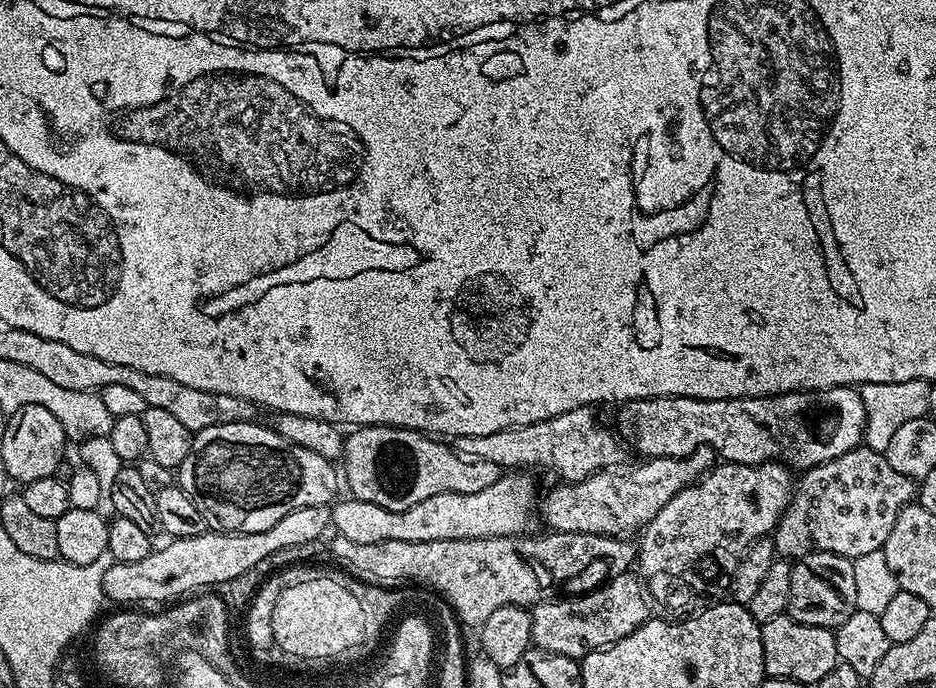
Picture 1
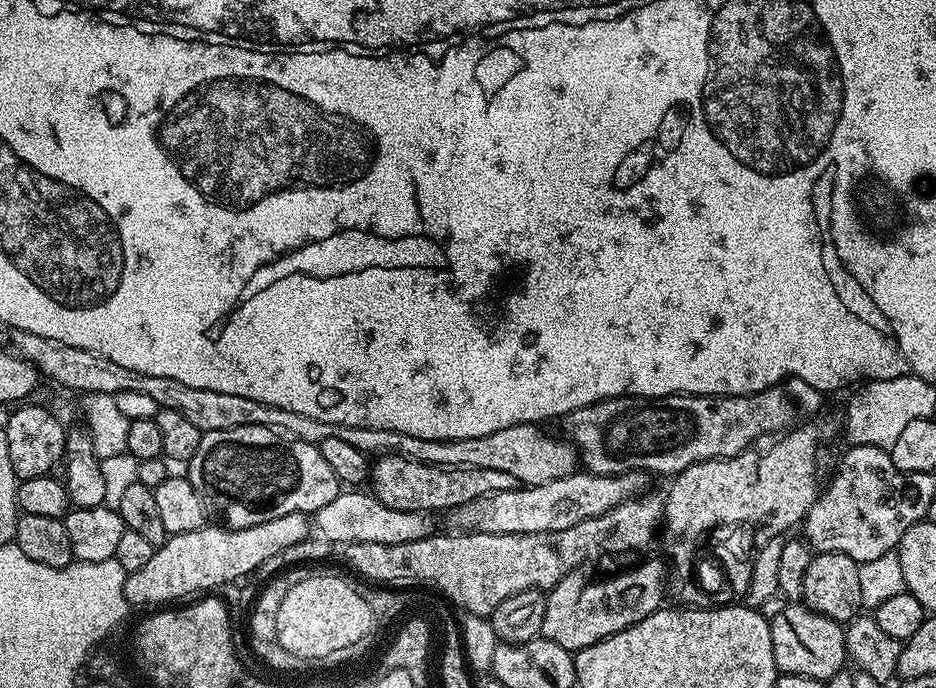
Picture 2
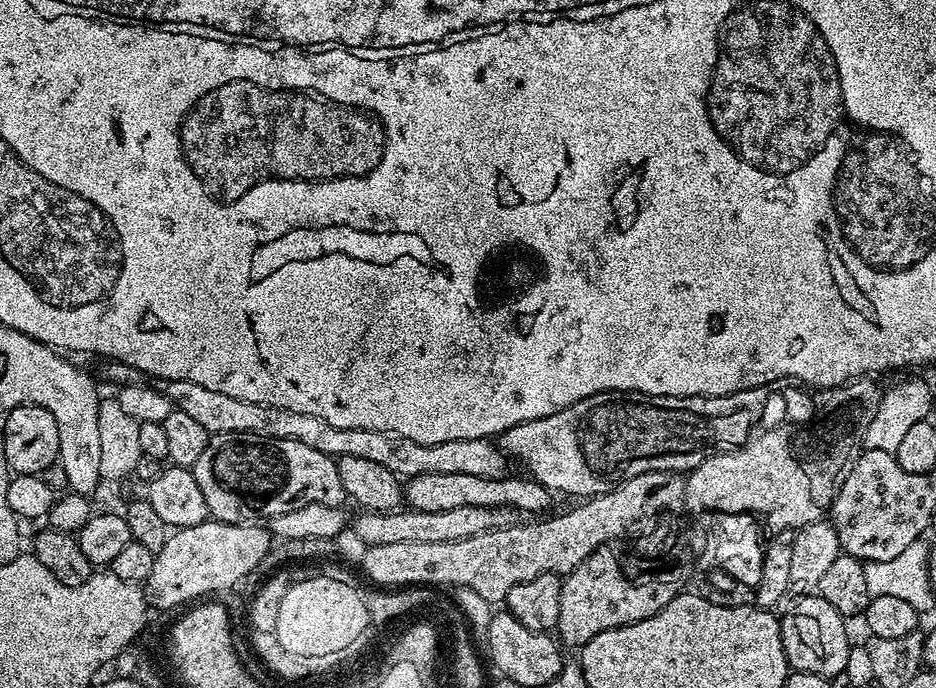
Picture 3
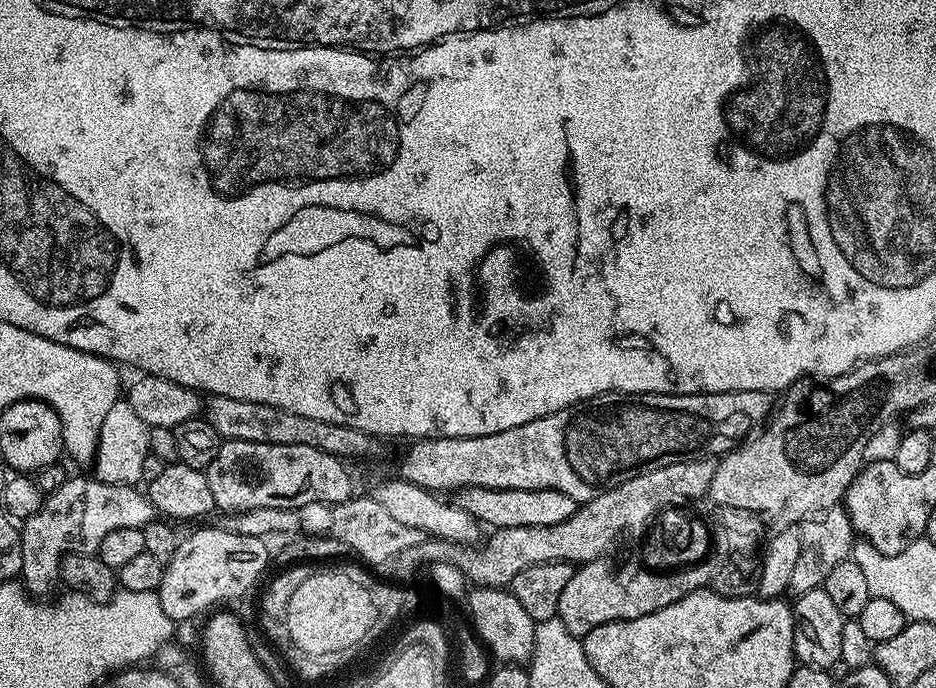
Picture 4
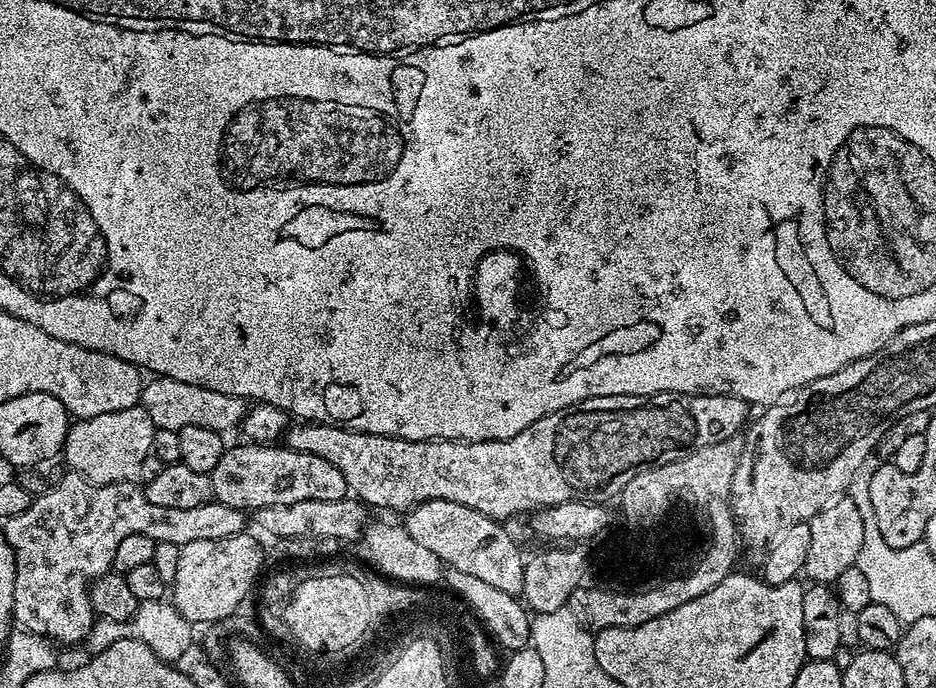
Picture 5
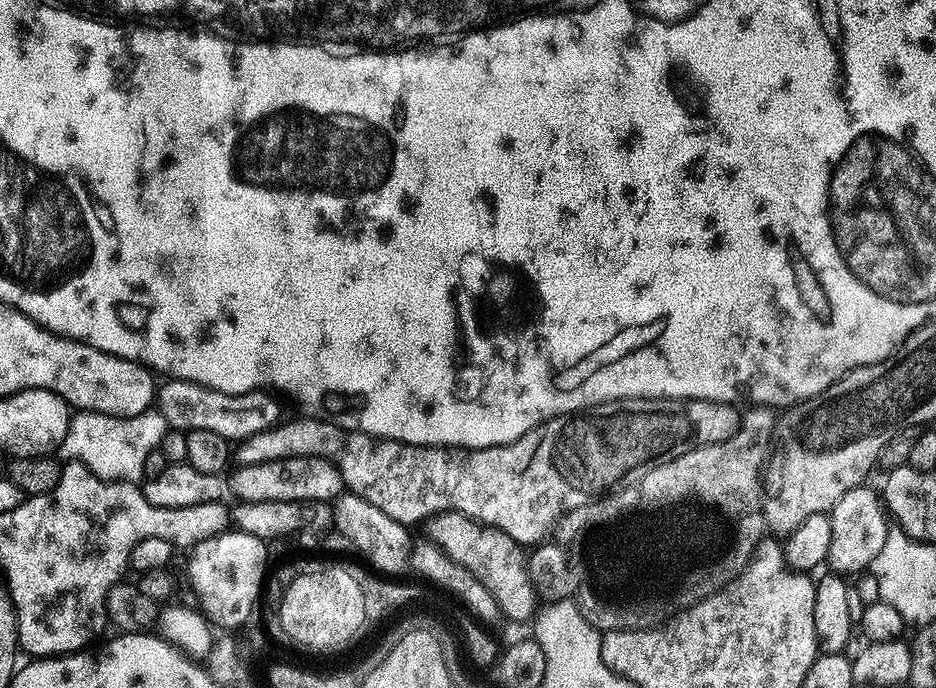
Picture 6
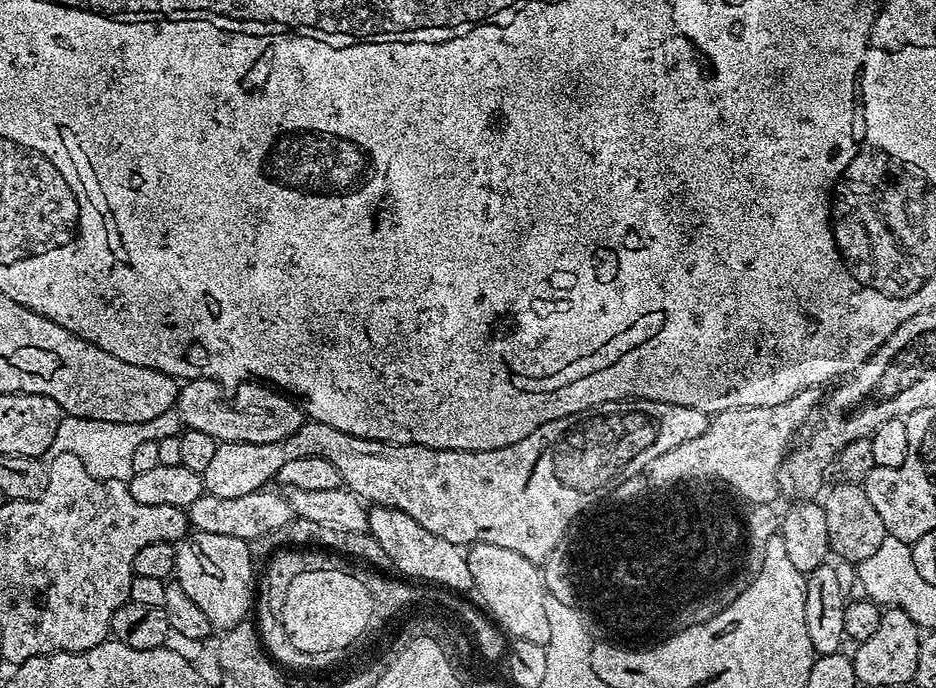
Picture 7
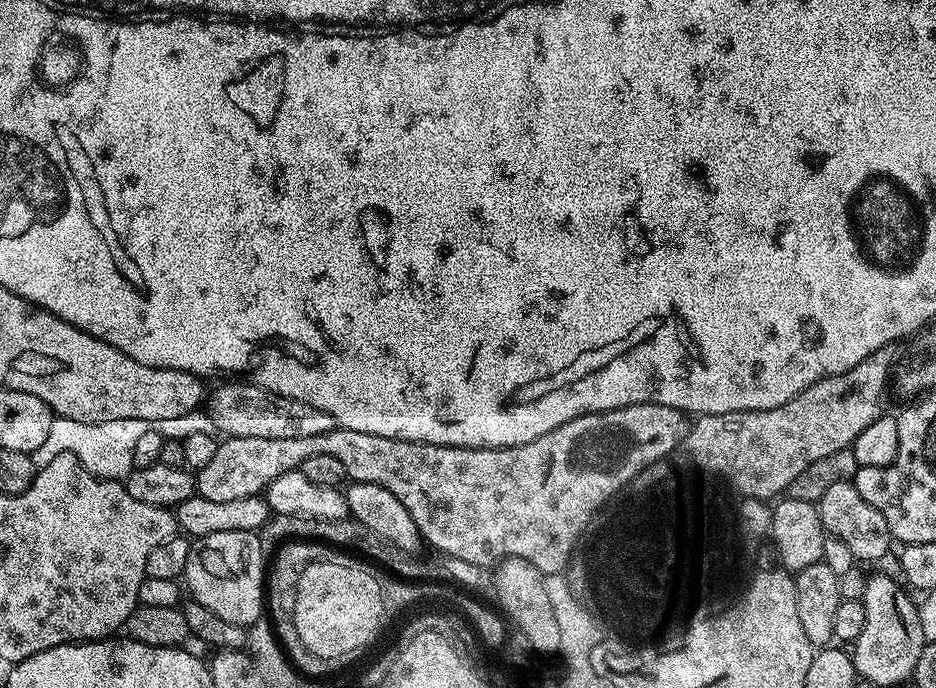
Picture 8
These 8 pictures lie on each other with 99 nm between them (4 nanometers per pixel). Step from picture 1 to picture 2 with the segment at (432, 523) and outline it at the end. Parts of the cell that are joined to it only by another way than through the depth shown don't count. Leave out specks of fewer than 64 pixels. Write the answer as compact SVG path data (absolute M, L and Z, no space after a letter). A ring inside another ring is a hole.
M342 490L334 502L322 506L314 514L314 528L321 537L332 541L336 546L347 546L358 542L382 542L383 544L401 544L414 542L433 535L433 517L426 512L407 512L390 510L382 501L376 499L371 491Z

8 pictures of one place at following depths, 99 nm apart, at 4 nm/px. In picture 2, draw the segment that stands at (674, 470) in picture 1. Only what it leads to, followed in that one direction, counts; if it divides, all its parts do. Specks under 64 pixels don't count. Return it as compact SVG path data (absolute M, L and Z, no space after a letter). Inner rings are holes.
M577 470L571 476L563 476L545 484L529 484L514 490L502 490L482 498L474 498L462 506L451 509L446 519L453 533L467 534L542 534L566 530L586 522L586 518L598 518L614 506L634 500L649 491L649 473L623 472L617 476L595 476L587 470Z

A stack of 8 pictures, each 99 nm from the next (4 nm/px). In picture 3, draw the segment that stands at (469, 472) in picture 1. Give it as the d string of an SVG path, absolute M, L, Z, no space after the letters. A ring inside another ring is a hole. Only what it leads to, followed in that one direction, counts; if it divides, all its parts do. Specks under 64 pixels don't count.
M422 474L421 476L414 476L406 484L406 504L407 507L418 510L455 510L461 506L486 506L487 508L510 508L520 514L523 512L543 513L540 511L554 499L553 493L541 486L537 480L533 480L524 474L519 475L512 477L509 475L507 478L499 480L482 478L474 474Z

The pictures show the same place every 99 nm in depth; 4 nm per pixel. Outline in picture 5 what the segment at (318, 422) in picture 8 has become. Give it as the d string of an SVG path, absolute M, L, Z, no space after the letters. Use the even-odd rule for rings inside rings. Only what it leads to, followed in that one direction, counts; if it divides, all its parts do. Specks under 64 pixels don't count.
M158 376L148 381L140 389L139 407L150 414L153 424L162 430L180 432L182 426L206 426L228 434L231 428L239 429L244 423L250 404L245 397L234 394L218 394L218 390L206 390L202 386L190 386L190 382L174 382L174 378Z

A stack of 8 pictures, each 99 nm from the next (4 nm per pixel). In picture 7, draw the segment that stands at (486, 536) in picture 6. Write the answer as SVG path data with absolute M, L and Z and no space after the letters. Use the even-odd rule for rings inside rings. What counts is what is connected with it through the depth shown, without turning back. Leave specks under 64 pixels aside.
M482 543L471 545L470 563L474 592L475 595L480 595L479 603L486 609L487 615L509 637L547 645L550 638L550 621L546 615L549 594L544 587L541 565L530 558L524 558L518 554L518 550Z

